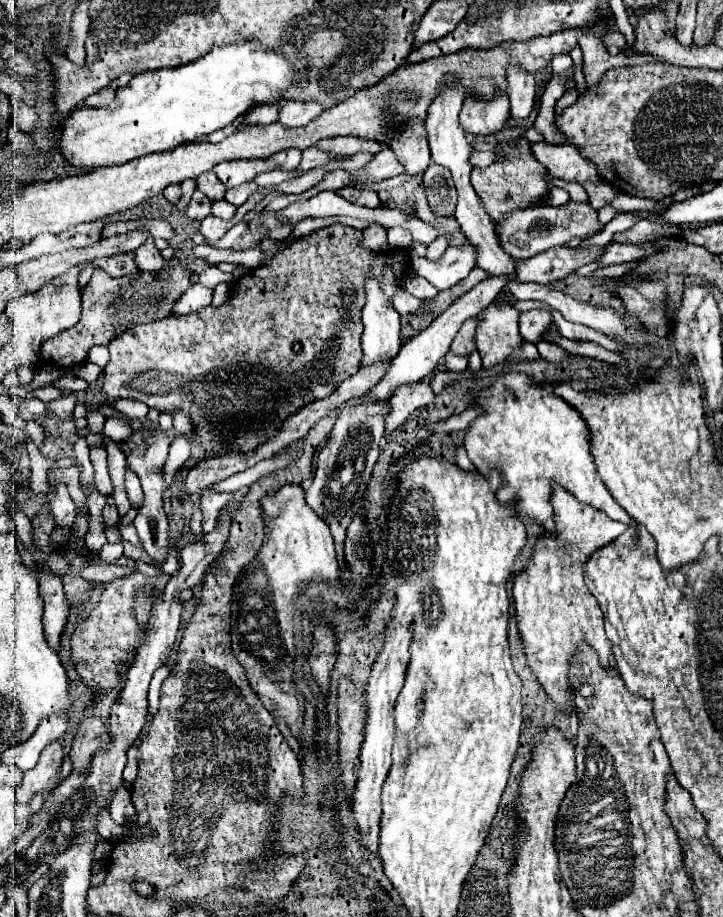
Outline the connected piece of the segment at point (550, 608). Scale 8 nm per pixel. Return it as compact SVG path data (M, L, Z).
M554 484L552 490L552 504L554 504L554 512L556 512L556 530L558 530L558 538L550 538L550 536L542 536L536 544L536 550L532 554L530 566L520 572L514 578L514 604L516 604L516 622L518 622L518 632L520 632L520 640L524 646L524 654L528 660L528 666L532 668L532 672L538 676L542 688L546 690L546 694L550 696L550 700L558 706L568 706L570 712L566 712L570 718L578 716L578 710L574 706L574 690L568 682L568 670L570 670L570 658L576 656L578 646L584 642L590 648L594 648L600 656L600 664L608 670L616 670L616 658L612 654L612 642L606 638L604 632L604 618L602 618L602 610L598 600L588 592L588 586L584 584L584 566L588 562L588 558L604 548L606 544L614 542L624 530L626 526L620 522L610 520L604 512L588 506L588 504L580 504L570 492L566 492L564 488L560 488L558 484Z

